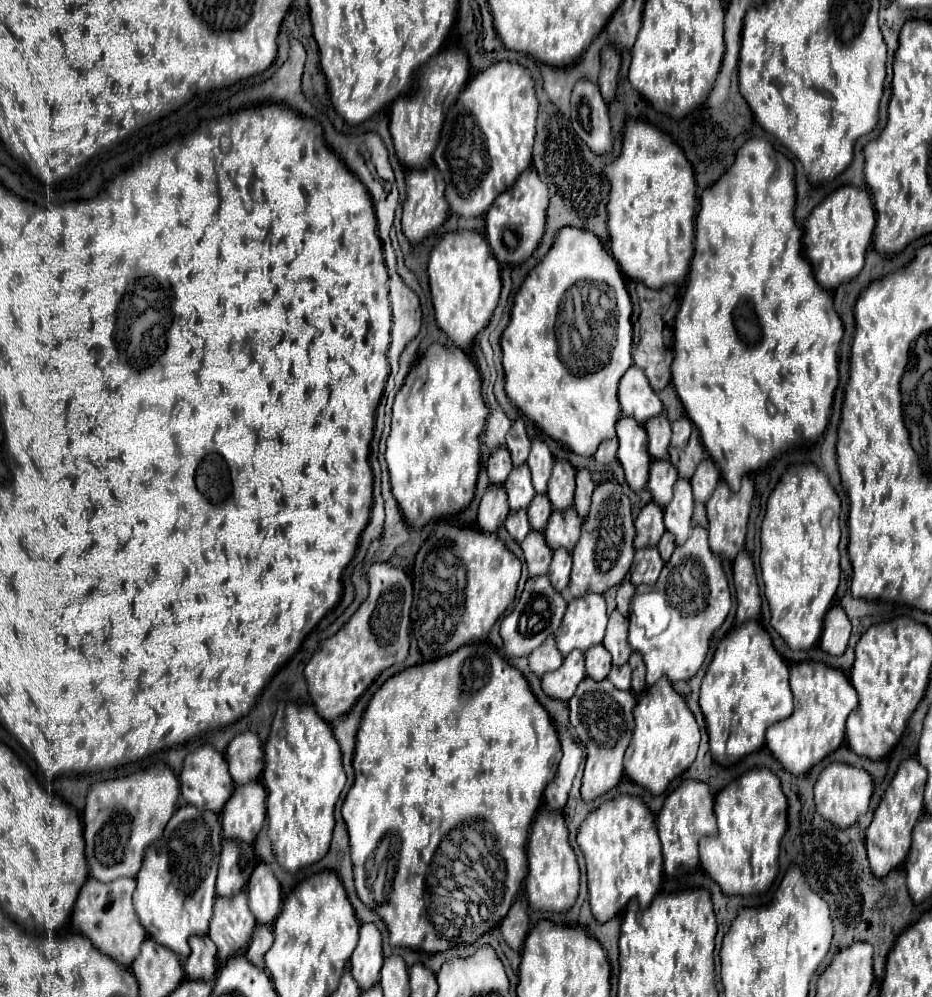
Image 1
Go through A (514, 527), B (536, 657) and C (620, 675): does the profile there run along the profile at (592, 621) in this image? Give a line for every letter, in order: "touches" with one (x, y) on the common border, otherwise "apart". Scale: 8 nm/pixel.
A: apart
B: touches (557, 646)
C: apart

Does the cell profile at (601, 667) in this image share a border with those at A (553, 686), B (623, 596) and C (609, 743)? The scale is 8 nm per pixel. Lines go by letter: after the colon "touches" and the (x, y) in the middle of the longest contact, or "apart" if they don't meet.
A: touches (585, 663)
B: apart
C: touches (594, 679)

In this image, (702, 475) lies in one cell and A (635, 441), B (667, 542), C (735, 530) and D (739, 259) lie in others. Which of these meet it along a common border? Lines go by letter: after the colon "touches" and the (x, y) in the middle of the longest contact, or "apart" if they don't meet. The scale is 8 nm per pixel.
A: apart
B: apart
C: touches (713, 490)
D: touches (715, 465)

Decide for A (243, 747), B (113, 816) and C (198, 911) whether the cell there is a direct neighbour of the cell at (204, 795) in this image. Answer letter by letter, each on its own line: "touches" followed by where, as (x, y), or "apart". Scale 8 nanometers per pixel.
A: touches (228, 770)
B: touches (179, 786)
C: touches (200, 808)

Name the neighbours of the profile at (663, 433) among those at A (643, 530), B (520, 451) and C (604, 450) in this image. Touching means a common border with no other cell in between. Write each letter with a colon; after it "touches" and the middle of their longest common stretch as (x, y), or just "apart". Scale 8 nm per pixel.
A: apart
B: apart
C: apart

